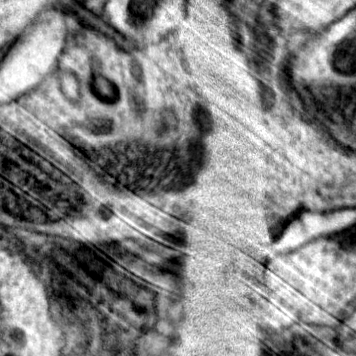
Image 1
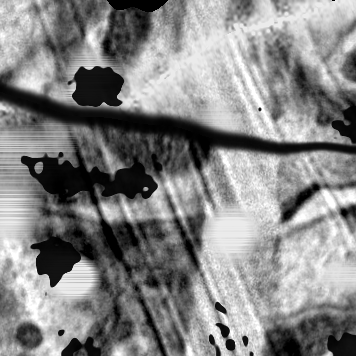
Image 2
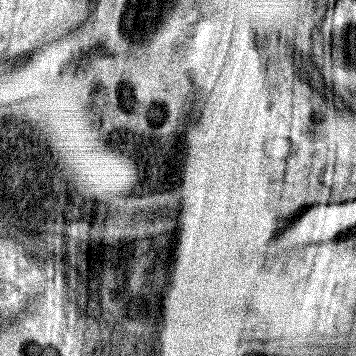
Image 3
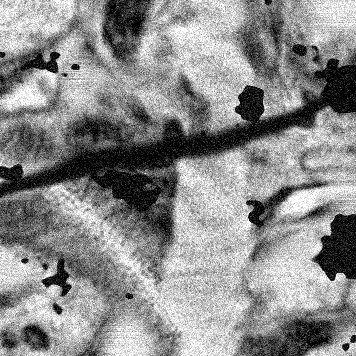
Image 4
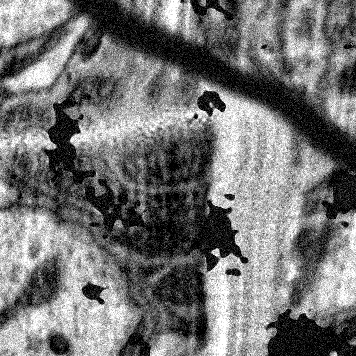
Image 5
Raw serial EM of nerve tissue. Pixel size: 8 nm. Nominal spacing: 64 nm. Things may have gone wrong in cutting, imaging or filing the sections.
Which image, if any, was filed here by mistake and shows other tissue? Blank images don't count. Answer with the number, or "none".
none

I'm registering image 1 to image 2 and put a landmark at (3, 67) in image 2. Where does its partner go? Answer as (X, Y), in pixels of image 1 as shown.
(18, 31)

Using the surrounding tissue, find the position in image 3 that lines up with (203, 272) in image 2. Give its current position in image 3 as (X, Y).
(177, 295)

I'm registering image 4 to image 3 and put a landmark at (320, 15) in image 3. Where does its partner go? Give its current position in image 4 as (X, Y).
(327, 37)

